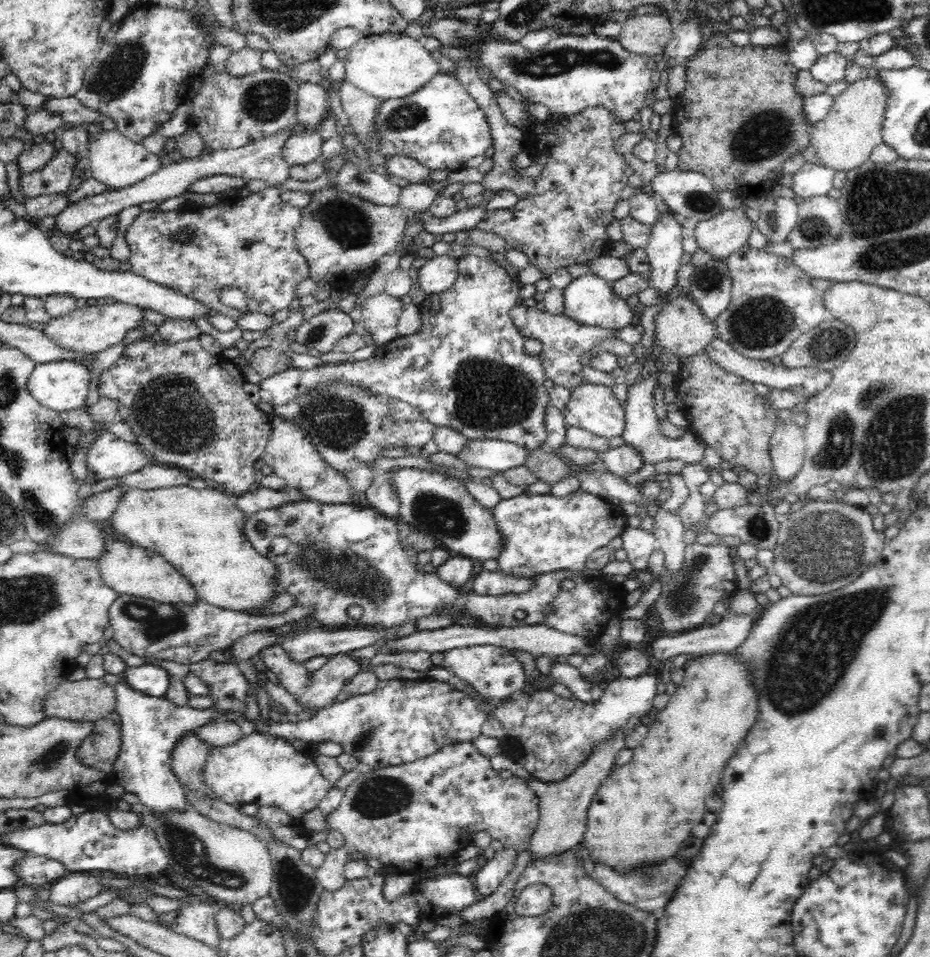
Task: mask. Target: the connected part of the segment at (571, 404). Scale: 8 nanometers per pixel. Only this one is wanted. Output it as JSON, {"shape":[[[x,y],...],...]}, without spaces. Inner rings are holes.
{"shape":[[[582,382],[570,390],[566,412],[568,426],[591,432],[602,438],[622,436],[626,413],[608,386]]]}

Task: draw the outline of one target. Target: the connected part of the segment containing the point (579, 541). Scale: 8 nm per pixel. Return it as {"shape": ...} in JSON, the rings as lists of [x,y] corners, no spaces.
{"shape":[[[581,487],[568,494],[568,496],[552,496],[550,493],[532,494],[523,491],[520,495],[510,499],[500,499],[493,506],[493,517],[501,534],[506,538],[504,552],[497,558],[498,571],[516,578],[532,578],[541,576],[542,573],[560,571],[581,572],[586,569],[588,556],[606,546],[610,540],[620,536],[627,525],[627,515],[622,512],[616,502],[604,501],[604,497],[590,494]]]}

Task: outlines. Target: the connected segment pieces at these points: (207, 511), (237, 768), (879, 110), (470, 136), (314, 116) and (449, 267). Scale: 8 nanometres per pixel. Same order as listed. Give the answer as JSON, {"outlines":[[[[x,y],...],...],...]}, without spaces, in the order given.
{"outlines":[[[[178,485],[154,490],[123,490],[124,497],[121,498],[116,512],[109,518],[110,524],[127,541],[161,554],[186,577],[199,601],[219,609],[230,608],[235,613],[242,613],[258,606],[264,608],[270,600],[274,600],[274,587],[277,592],[279,590],[277,581],[280,567],[272,559],[262,555],[245,535],[247,515],[237,506],[236,496],[213,485],[204,489]]],[[[252,733],[230,746],[212,747],[199,772],[206,788],[231,805],[274,805],[293,820],[318,808],[320,800],[332,788],[318,770],[314,758],[296,750],[290,741],[262,733]]],[[[865,77],[848,83],[846,89],[834,97],[830,113],[810,130],[811,151],[821,161],[821,166],[844,173],[862,166],[872,152],[883,144],[882,128],[888,102],[888,83],[881,77]]],[[[440,72],[409,97],[380,102],[374,131],[380,139],[392,142],[398,155],[414,158],[430,171],[447,169],[451,172],[460,171],[465,168],[468,160],[484,155],[486,150],[493,146],[490,124],[474,98],[454,75]]],[[[299,83],[297,113],[295,120],[300,125],[317,126],[329,112],[327,84]]],[[[435,256],[418,269],[419,286],[428,295],[447,291],[457,276],[458,262],[448,256]]]]}

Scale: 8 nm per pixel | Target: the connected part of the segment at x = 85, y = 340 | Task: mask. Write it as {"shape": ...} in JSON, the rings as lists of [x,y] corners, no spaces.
{"shape":[[[101,301],[97,305],[75,308],[64,316],[48,321],[44,325],[43,333],[62,348],[84,354],[96,354],[122,343],[126,333],[141,328],[142,318],[142,308],[139,306],[124,302],[107,304]]]}

